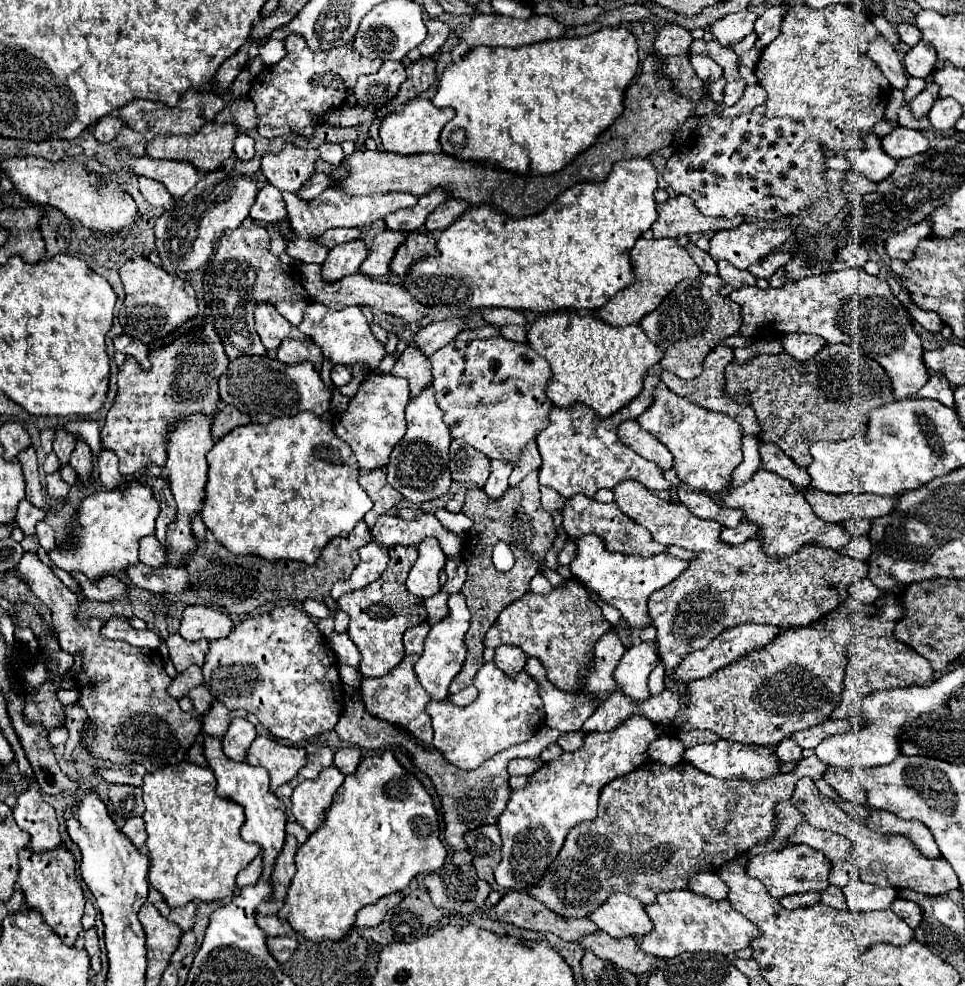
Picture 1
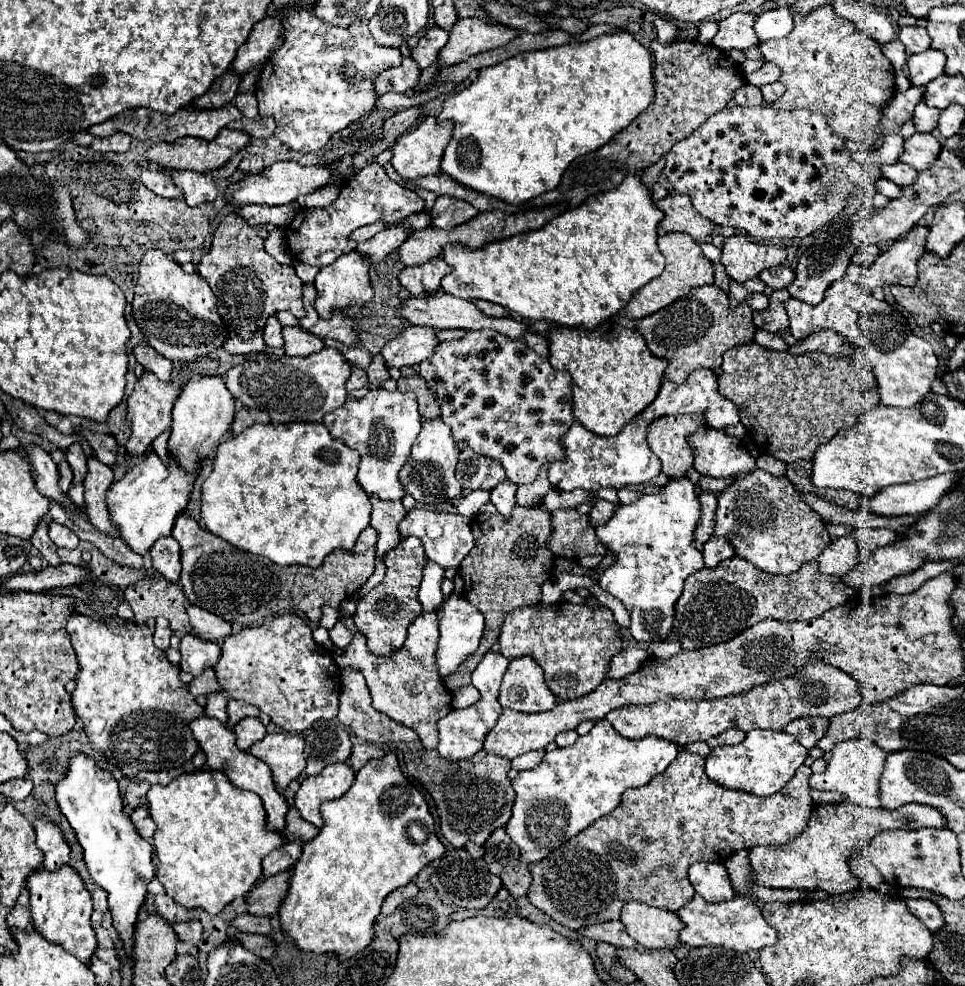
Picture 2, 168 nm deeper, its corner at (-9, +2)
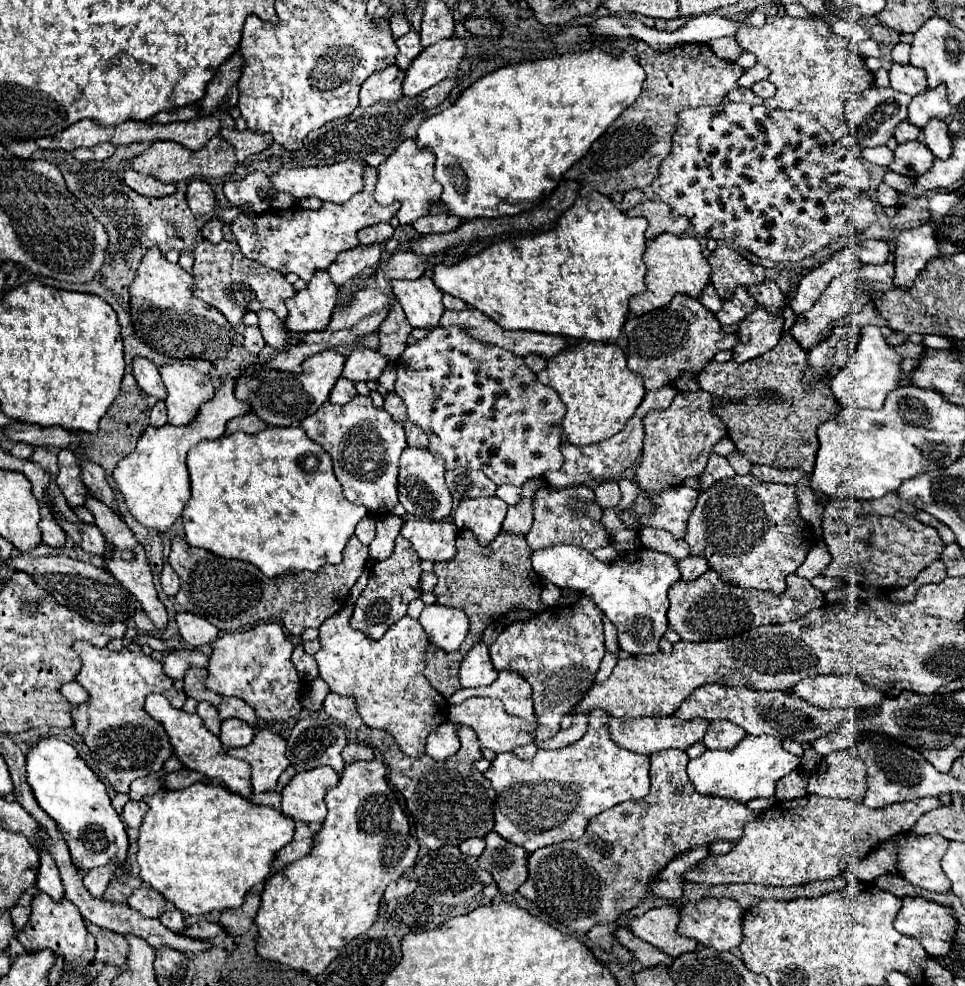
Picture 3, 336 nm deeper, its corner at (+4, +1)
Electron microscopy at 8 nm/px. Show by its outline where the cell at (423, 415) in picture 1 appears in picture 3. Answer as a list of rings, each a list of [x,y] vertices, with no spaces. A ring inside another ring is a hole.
[[[404,448],[400,456],[400,476],[398,476],[398,498],[406,512],[414,518],[428,518],[428,520],[444,520],[452,512],[452,496],[444,482],[444,462],[434,456],[430,450],[418,448]]]

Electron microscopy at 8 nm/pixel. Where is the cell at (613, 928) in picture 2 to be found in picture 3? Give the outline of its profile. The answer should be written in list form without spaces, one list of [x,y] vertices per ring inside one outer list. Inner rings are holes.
[[[618,928],[616,932],[618,940],[634,954],[634,958],[638,958],[638,962],[644,966],[644,968],[652,968],[652,966],[670,966],[674,962],[674,958],[670,958],[668,954],[660,952],[658,948],[654,948],[652,944],[640,940],[638,936],[634,936],[630,930],[626,928]]]

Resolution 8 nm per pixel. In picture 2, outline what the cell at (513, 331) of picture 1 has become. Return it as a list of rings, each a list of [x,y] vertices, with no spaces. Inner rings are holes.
[[[529,331],[529,335],[525,335],[523,341],[525,341],[533,351],[537,351],[539,355],[543,355],[543,357],[549,355],[549,341],[547,341],[543,335],[537,335],[537,333],[531,333],[531,331]]]

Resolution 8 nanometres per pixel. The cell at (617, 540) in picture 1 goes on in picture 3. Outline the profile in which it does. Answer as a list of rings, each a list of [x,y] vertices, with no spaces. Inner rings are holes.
[[[644,528],[640,532],[640,542],[644,548],[648,550],[656,550],[656,552],[664,552],[674,556],[676,560],[686,558],[688,556],[688,544],[680,538],[676,538],[674,534],[670,534],[668,530],[658,530],[658,528]]]

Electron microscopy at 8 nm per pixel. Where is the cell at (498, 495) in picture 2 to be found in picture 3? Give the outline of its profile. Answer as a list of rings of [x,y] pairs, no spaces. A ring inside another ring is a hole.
[[[496,496],[470,498],[460,502],[454,510],[454,524],[460,530],[474,532],[478,544],[492,544],[492,540],[500,534],[506,510],[506,502]]]

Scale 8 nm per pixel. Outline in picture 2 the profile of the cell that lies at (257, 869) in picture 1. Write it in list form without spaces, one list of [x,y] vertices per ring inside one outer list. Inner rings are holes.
[[[291,841],[291,843],[277,847],[261,863],[263,865],[263,879],[291,869],[299,857],[301,857],[301,841]]]

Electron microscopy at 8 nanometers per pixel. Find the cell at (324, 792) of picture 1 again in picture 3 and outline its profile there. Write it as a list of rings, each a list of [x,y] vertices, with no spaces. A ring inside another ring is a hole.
[[[328,766],[298,772],[282,790],[282,814],[306,824],[324,822],[324,796],[338,784],[338,780],[340,776]]]

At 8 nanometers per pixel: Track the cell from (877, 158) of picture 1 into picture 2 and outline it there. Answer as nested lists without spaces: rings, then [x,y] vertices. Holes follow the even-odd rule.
[[[897,161],[893,165],[883,165],[881,173],[885,179],[891,179],[897,185],[911,185],[917,179],[917,171],[913,171],[913,167]]]

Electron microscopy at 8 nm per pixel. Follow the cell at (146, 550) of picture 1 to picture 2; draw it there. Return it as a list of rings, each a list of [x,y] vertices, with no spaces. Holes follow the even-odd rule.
[[[161,537],[151,547],[151,559],[153,567],[167,579],[177,583],[181,573],[181,561],[179,561],[179,543],[173,537]]]

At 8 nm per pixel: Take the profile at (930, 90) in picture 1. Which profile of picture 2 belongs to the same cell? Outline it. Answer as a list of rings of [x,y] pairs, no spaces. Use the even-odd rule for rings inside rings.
[[[925,99],[915,107],[915,115],[913,115],[913,123],[915,123],[915,129],[917,131],[933,131],[937,127],[937,121],[939,121],[939,113],[937,107],[929,107],[925,103]]]

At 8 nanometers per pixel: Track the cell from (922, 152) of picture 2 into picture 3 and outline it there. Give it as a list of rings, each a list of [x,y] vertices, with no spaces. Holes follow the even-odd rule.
[[[904,142],[894,150],[894,162],[890,164],[890,170],[902,176],[918,178],[932,168],[932,160],[932,152],[922,142]]]

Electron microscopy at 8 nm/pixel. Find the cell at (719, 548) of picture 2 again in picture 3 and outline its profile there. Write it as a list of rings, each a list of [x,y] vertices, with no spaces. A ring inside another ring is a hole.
[[[690,555],[688,558],[684,558],[684,560],[678,562],[678,568],[680,568],[682,580],[684,582],[692,582],[692,580],[700,578],[708,570],[708,562],[702,556]]]

